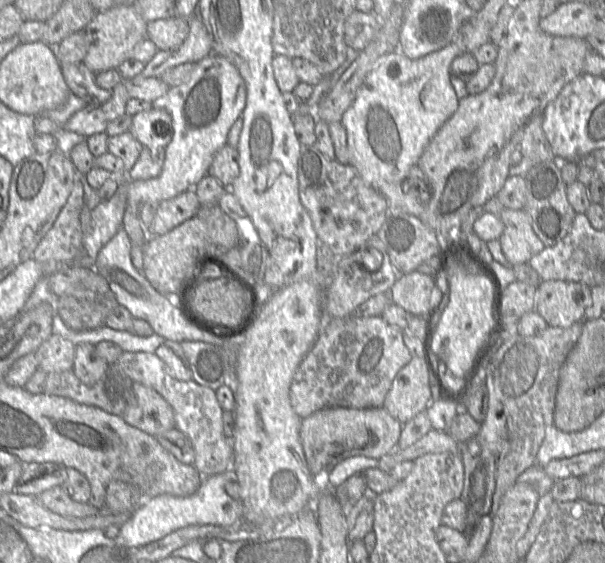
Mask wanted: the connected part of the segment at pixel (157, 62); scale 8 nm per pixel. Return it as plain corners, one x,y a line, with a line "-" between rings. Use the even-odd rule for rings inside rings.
199,16
189,19
189,34
177,48
158,51
145,65
141,75
144,78
159,78
166,70
183,63
197,63
213,53
213,42

